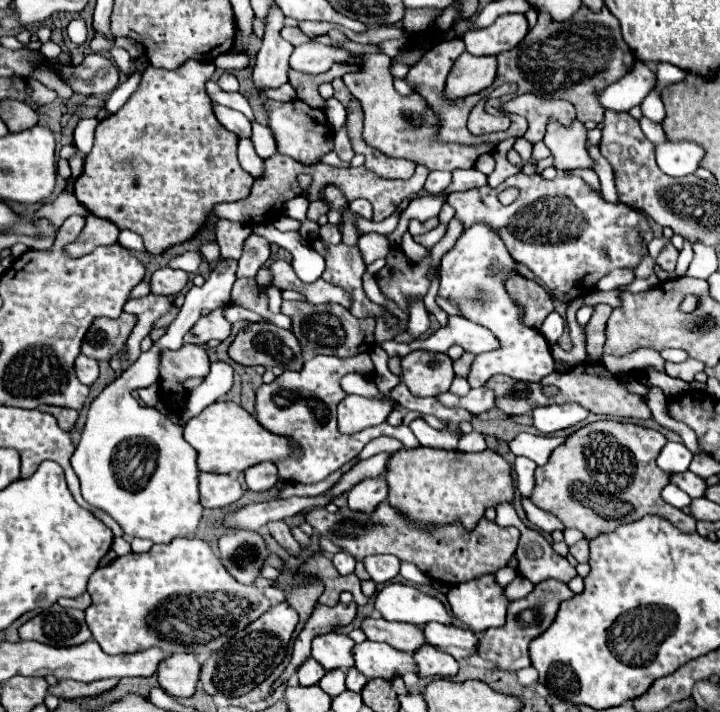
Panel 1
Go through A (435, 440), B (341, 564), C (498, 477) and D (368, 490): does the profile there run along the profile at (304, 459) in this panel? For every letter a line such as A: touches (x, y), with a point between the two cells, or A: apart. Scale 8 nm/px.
A: touches (415, 435)
B: apart
C: touches (412, 448)
D: apart

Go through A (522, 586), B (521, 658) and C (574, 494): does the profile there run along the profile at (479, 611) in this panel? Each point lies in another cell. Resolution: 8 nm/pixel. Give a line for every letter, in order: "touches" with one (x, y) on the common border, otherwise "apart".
A: touches (504, 595)
B: touches (500, 625)
C: apart

